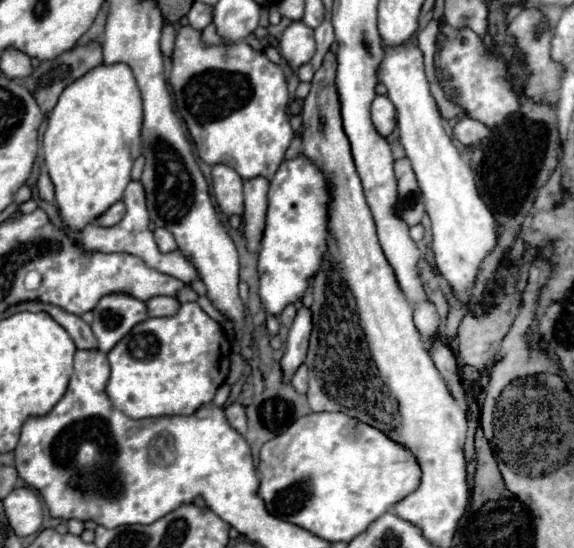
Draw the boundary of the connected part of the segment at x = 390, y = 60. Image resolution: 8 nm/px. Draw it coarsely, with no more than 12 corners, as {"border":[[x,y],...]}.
{"border":[[420,48],[378,78],[432,222],[436,268],[468,304],[500,222],[446,134]]}

